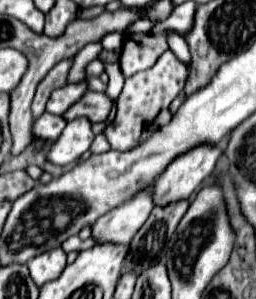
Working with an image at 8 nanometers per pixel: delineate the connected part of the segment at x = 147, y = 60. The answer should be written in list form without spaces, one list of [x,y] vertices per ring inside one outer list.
[[[167,32],[163,34],[129,34],[125,36],[123,52],[121,52],[121,72],[125,78],[150,68],[156,60],[165,52]]]

